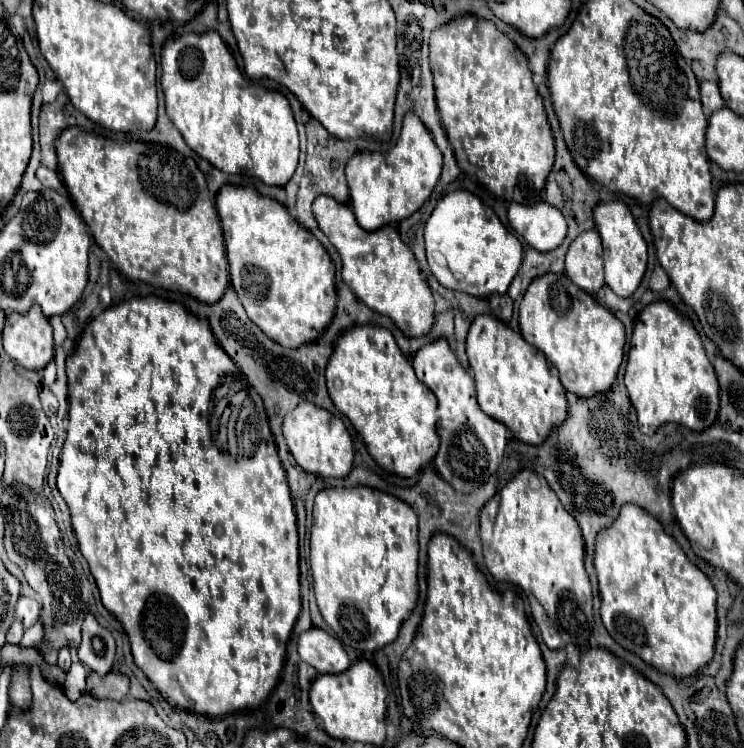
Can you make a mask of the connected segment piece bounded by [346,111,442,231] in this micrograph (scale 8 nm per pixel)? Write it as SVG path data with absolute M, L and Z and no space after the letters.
M412 111L404 115L402 131L398 143L386 155L370 155L356 153L348 159L346 181L350 187L350 205L356 215L356 221L366 231L376 231L382 225L396 223L404 217L410 217L418 211L424 201L430 197L436 181L442 171L442 155L436 143L432 143L432 135Z

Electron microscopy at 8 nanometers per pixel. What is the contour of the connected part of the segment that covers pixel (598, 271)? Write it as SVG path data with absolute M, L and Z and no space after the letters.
M584 231L584 235L572 241L566 255L566 275L588 293L596 293L604 285L604 259L598 231Z

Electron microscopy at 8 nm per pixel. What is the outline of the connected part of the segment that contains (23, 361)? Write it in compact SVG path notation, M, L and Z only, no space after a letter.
M36 305L26 315L10 313L2 339L8 357L24 369L40 371L54 357L52 327Z

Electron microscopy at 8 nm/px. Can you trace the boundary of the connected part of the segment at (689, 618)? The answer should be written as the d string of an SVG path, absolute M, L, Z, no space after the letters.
M624 505L616 523L602 529L596 539L594 569L600 585L602 623L624 649L678 679L698 673L712 659L716 643L716 591L654 515L642 507Z

